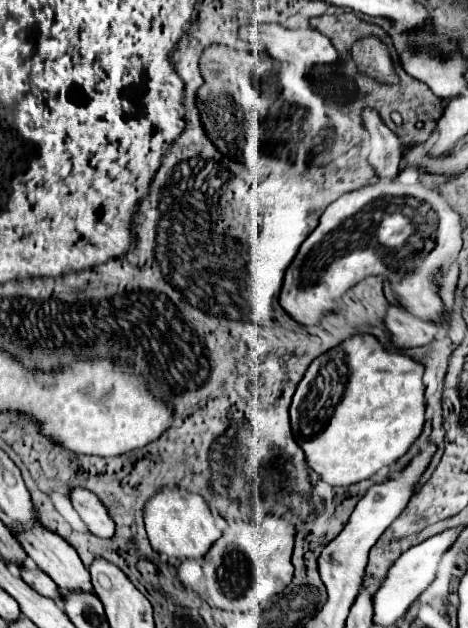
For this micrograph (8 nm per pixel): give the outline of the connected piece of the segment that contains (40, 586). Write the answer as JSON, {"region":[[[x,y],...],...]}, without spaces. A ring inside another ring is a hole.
{"region":[[[21,565],[19,571],[21,571],[23,581],[25,581],[31,589],[35,589],[37,593],[41,593],[41,595],[57,601],[59,605],[63,603],[61,591],[57,589],[57,585],[53,585],[53,579],[49,579],[45,573],[41,573],[41,569],[37,569],[37,567],[31,567],[31,569],[29,569],[29,567],[23,567],[23,565]]]}

